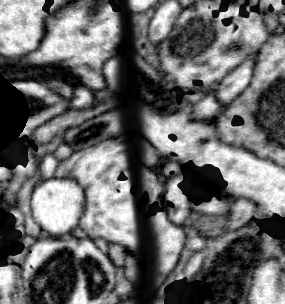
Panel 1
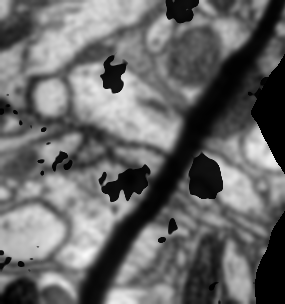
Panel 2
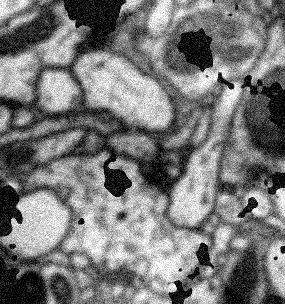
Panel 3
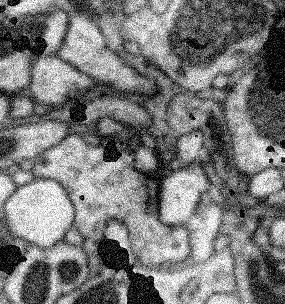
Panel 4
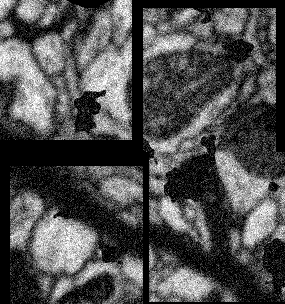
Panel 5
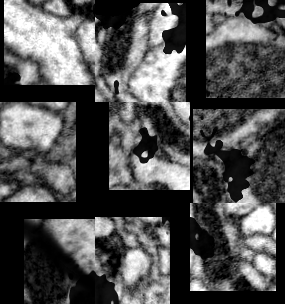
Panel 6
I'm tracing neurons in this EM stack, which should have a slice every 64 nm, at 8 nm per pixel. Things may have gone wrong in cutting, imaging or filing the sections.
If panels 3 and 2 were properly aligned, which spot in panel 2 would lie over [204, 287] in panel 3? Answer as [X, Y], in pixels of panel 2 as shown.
[165, 283]

